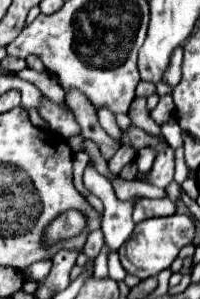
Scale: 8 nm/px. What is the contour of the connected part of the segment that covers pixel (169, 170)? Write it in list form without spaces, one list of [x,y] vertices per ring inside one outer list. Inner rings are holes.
[[[167,147],[161,153],[157,153],[155,163],[151,167],[149,173],[145,175],[137,175],[137,181],[141,183],[149,183],[155,187],[167,187],[173,181],[173,171],[175,171],[175,161],[173,161],[173,149]]]

